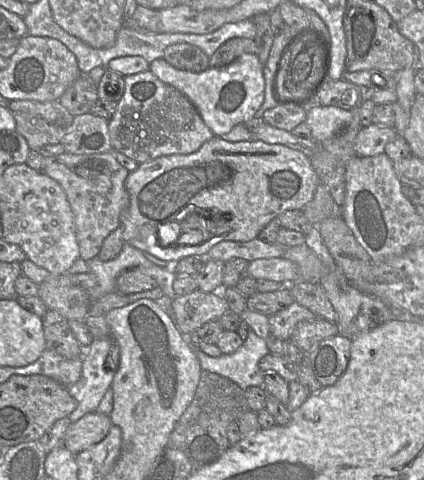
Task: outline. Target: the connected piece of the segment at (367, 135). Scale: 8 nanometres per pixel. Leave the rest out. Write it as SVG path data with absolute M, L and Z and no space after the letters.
M371 124L363 127L354 142L356 156L376 156L384 152L388 142L394 140L398 133L394 128Z

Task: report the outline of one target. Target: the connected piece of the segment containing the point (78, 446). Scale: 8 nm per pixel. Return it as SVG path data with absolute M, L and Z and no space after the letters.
M97 411L88 413L67 428L62 446L77 455L101 442L111 426L110 416Z

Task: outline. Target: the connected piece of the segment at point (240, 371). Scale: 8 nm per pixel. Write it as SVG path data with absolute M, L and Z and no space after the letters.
M250 331L240 348L232 354L211 357L200 351L192 341L184 335L186 342L196 353L203 371L209 371L226 377L240 388L264 387L264 372L259 368L261 358L269 353L266 340Z

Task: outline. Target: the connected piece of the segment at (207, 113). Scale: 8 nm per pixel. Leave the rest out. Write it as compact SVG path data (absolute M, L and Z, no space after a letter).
M243 54L226 66L209 67L203 72L179 70L160 58L152 61L148 70L159 80L184 94L215 136L227 134L235 125L253 118L264 102L264 65L257 54Z

